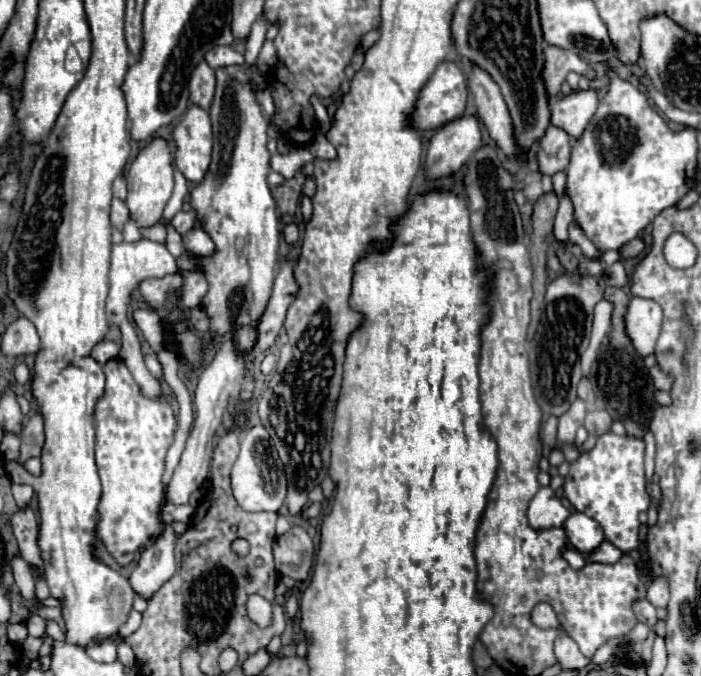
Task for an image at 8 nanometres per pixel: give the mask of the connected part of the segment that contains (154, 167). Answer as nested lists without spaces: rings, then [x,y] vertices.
[[[154,138],[152,142],[148,142],[140,154],[134,158],[134,162],[130,164],[128,172],[126,172],[126,180],[128,180],[128,198],[126,204],[130,208],[132,220],[124,226],[122,234],[124,234],[124,242],[136,242],[140,240],[140,228],[142,226],[152,226],[162,218],[162,210],[172,194],[174,188],[174,152],[176,146],[172,140],[166,138]]]

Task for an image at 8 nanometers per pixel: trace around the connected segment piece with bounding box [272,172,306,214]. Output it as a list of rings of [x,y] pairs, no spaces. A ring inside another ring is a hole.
[[[298,172],[292,180],[286,180],[282,186],[272,190],[272,196],[280,208],[282,214],[292,214],[296,210],[296,202],[302,194],[302,186],[304,186],[304,176]]]

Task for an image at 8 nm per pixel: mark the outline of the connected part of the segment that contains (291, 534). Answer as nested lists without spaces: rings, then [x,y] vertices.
[[[302,526],[290,528],[274,542],[276,570],[294,580],[306,580],[314,562],[314,544]]]

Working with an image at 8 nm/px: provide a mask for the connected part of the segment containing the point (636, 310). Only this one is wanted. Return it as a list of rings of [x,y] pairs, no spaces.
[[[638,296],[630,300],[630,308],[626,314],[626,332],[630,332],[630,340],[634,340],[634,348],[638,348],[640,356],[646,358],[654,352],[662,320],[662,308],[654,300]]]

